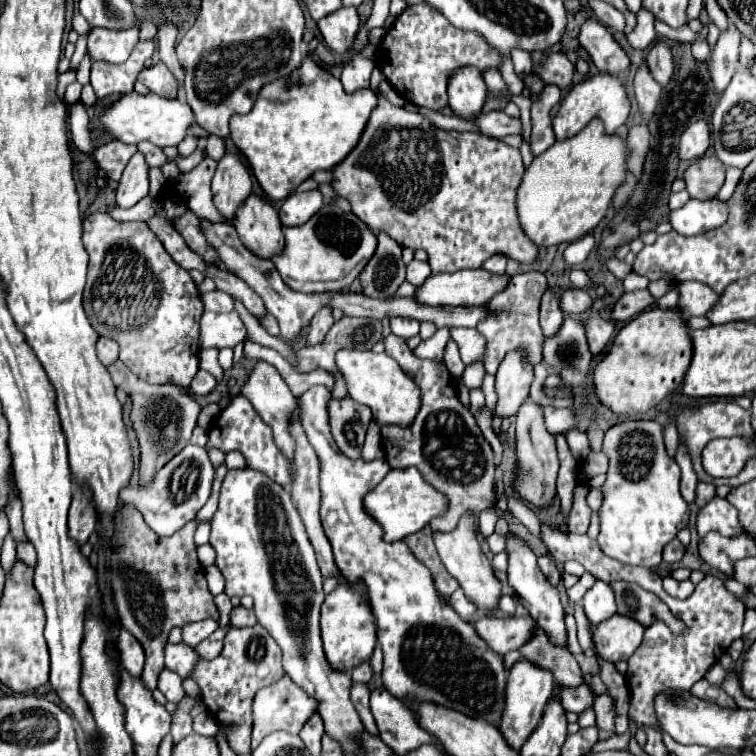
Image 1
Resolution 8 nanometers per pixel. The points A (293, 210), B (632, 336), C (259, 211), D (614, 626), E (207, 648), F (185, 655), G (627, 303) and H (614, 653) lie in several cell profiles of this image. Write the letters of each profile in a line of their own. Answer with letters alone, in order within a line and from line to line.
A
B
C
D H
E
F
G

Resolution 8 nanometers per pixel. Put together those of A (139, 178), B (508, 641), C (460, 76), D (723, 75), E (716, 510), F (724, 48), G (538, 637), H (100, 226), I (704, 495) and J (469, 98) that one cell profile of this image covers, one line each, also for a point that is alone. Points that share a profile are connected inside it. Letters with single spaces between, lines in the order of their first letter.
A
B
C J
D F
E
G
H
I

